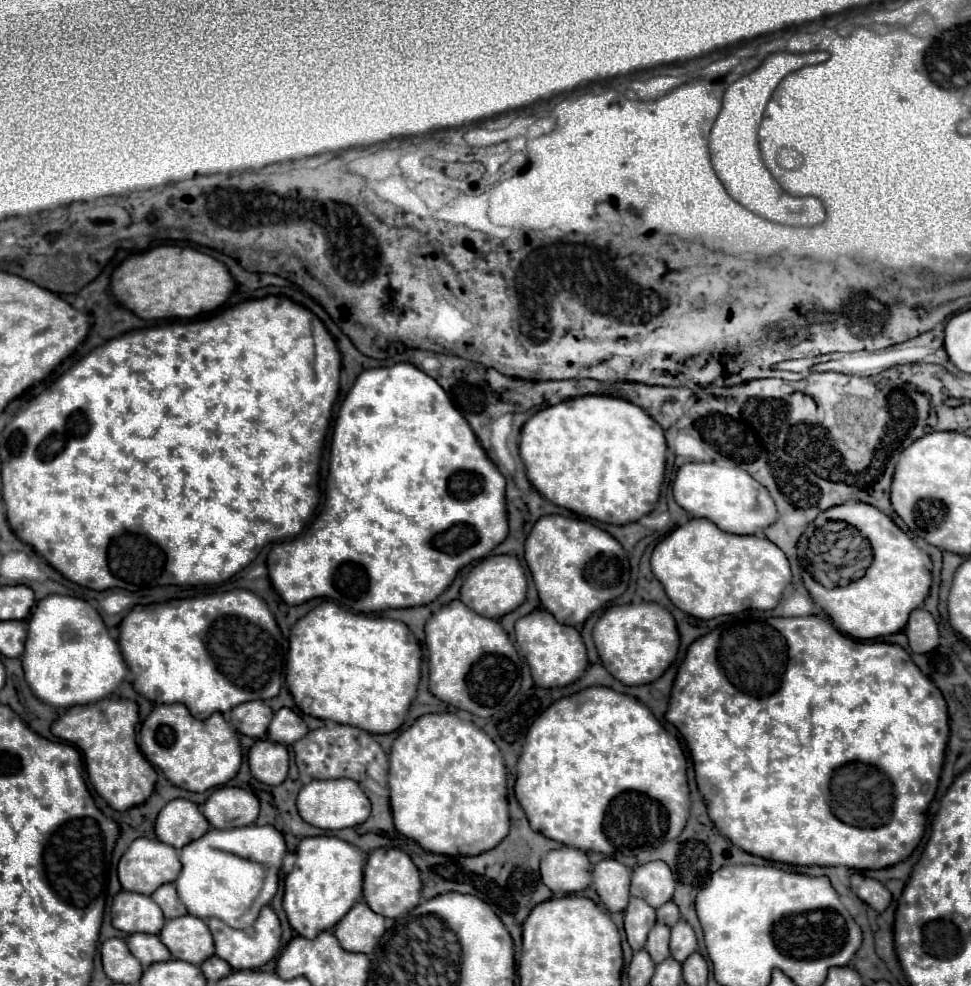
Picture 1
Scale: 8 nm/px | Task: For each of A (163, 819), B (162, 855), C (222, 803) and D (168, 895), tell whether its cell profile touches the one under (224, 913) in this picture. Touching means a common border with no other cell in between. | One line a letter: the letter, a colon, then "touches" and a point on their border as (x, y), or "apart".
A: touches (196, 839)
B: touches (181, 866)
C: touches (233, 827)
D: touches (179, 898)

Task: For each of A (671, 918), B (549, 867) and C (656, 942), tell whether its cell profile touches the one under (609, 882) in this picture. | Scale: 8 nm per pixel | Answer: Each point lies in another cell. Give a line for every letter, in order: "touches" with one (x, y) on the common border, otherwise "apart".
A: apart
B: touches (590, 876)
C: apart

